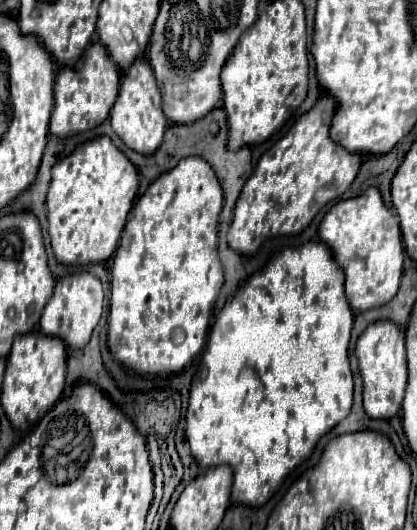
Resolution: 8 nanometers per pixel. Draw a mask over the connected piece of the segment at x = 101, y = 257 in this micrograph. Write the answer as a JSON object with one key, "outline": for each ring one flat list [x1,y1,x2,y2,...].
{"outline":[[100,136,92,142,86,142,84,146,76,148,74,154,66,156,52,168,52,182,48,188,48,234,50,244,54,250,54,256,60,264,96,264,106,262,114,250,118,248,120,234,126,226,128,214,132,210,132,204,138,194,138,174,132,162,110,142,108,136]]}

